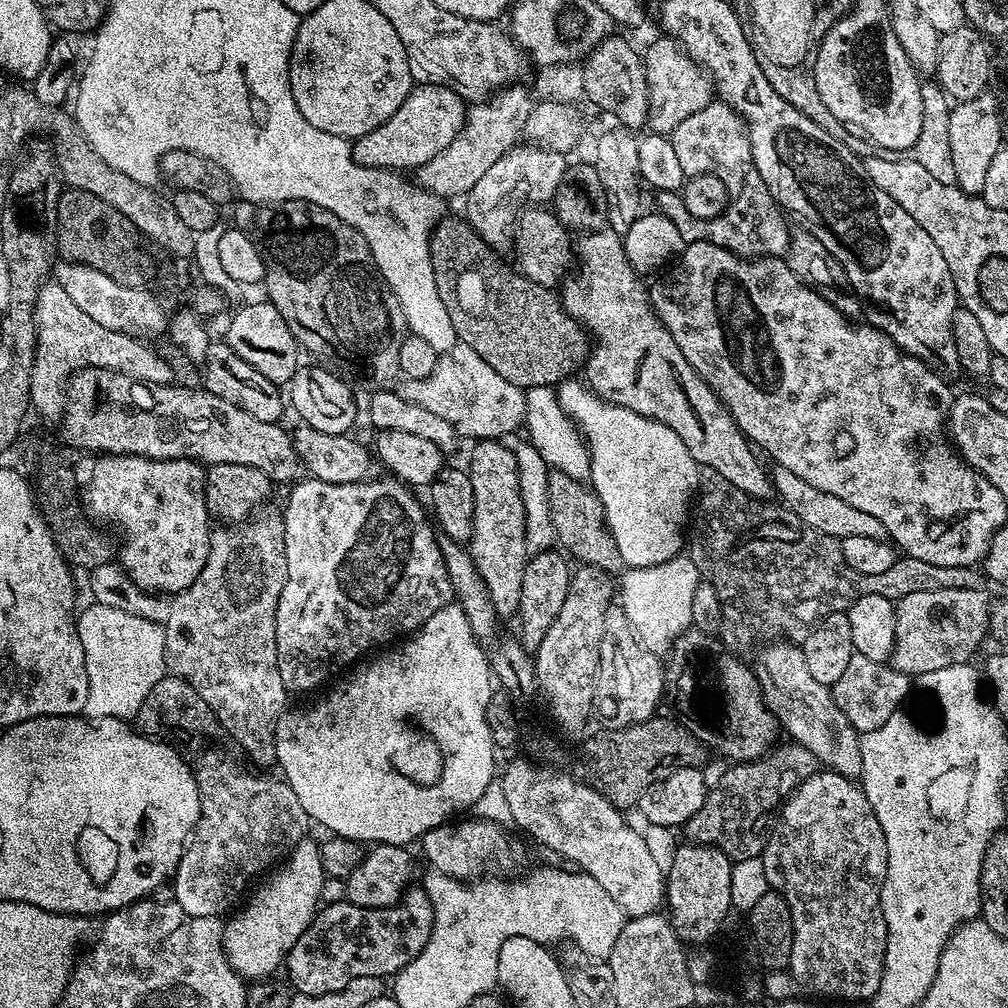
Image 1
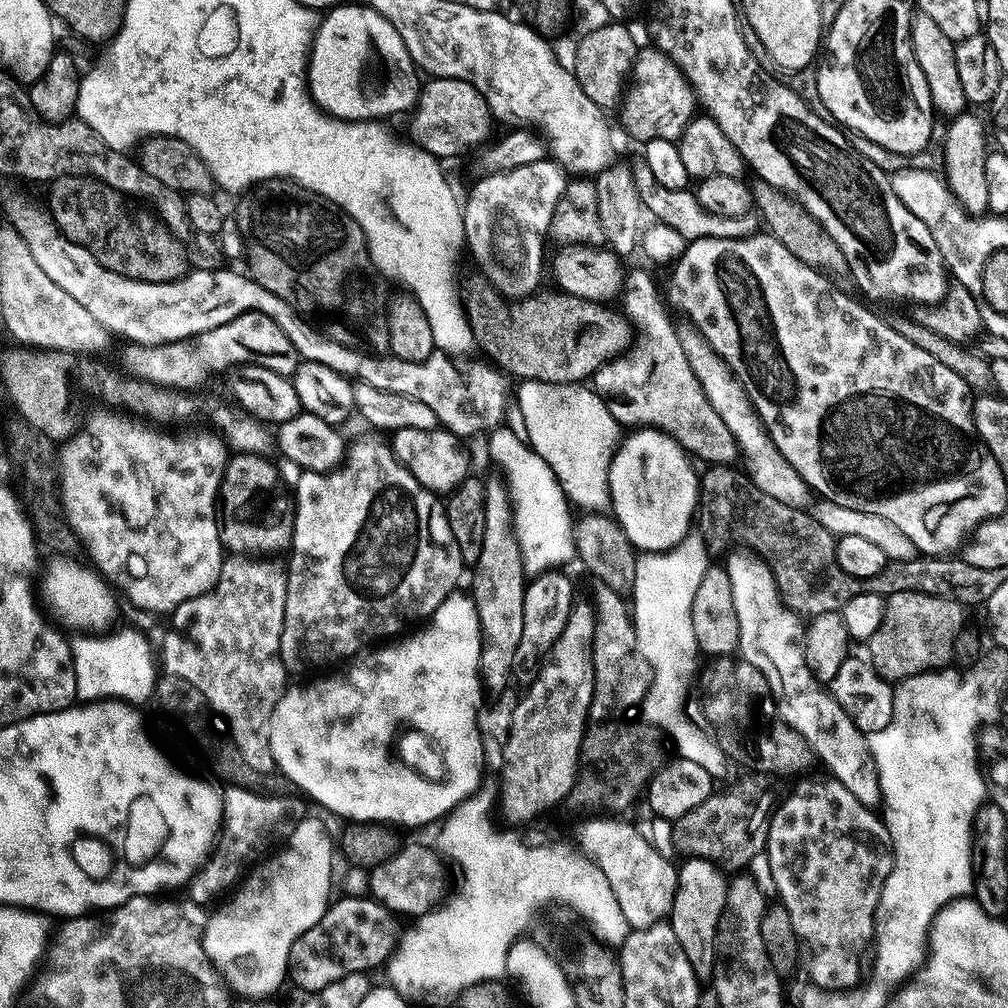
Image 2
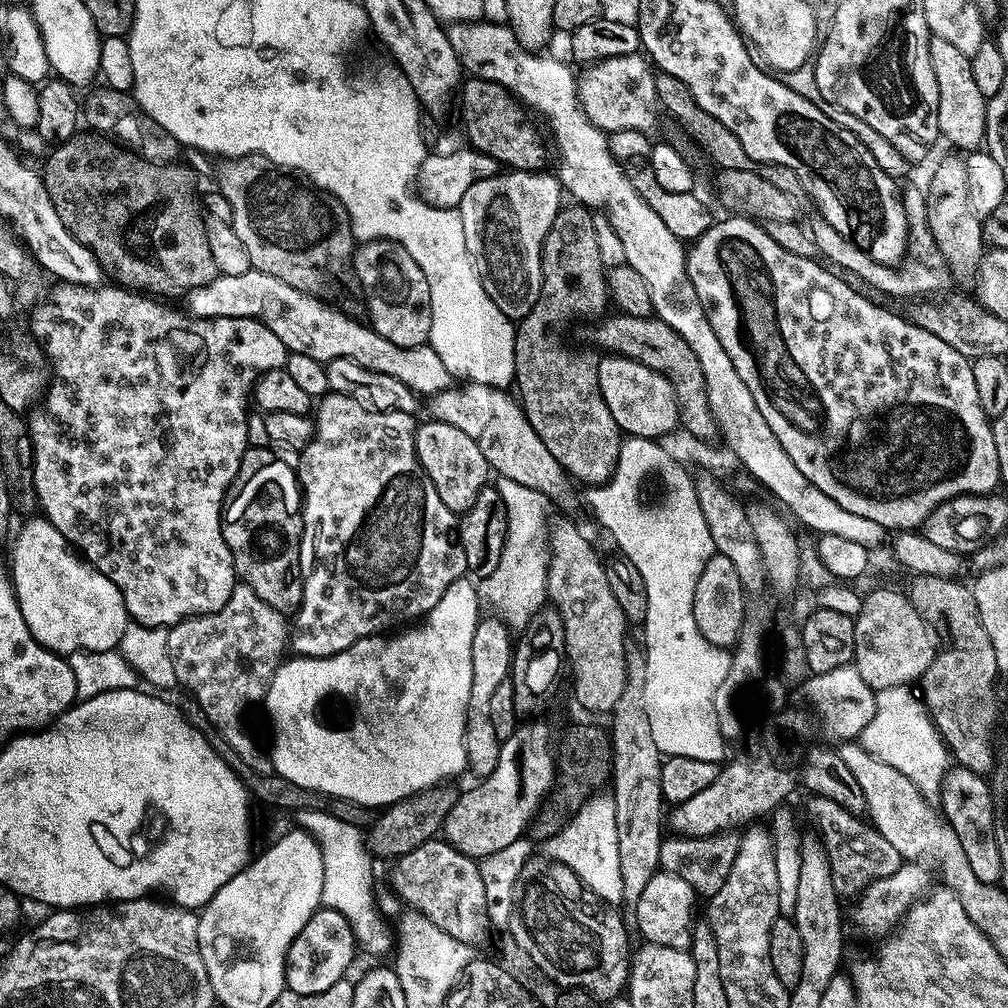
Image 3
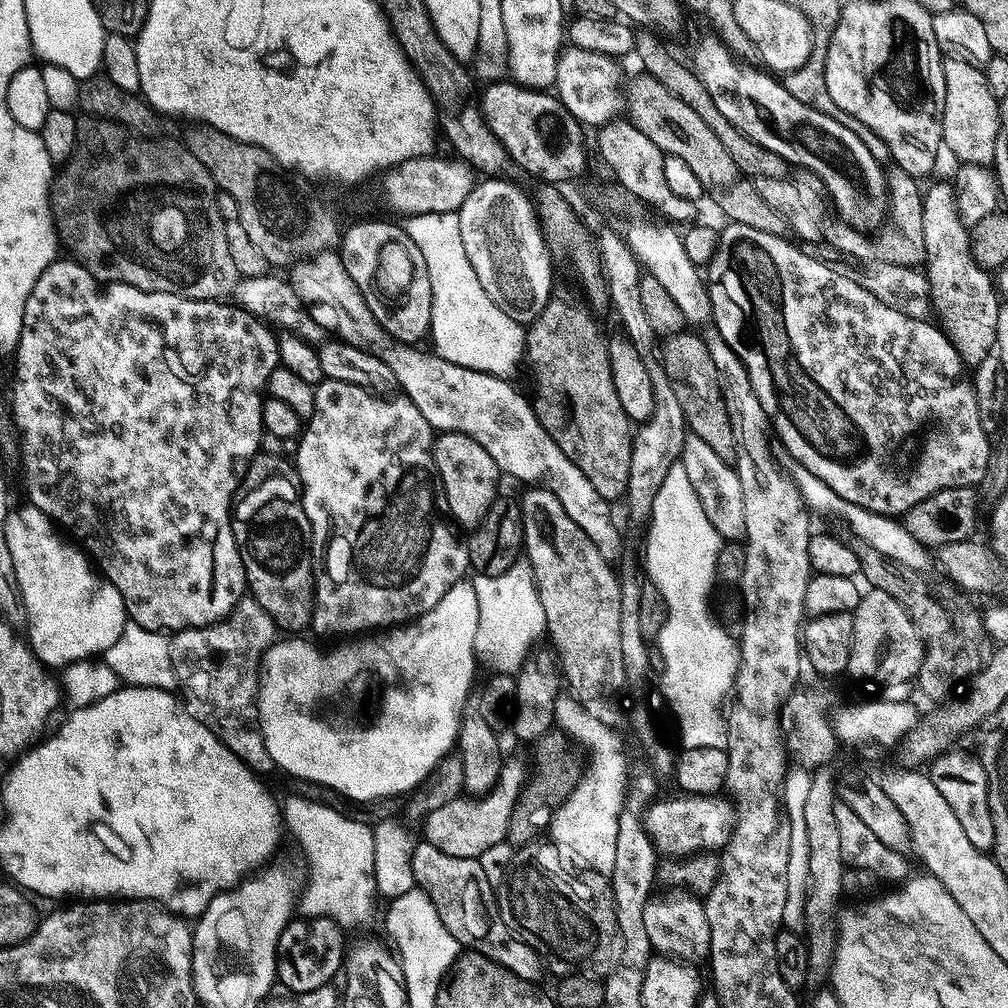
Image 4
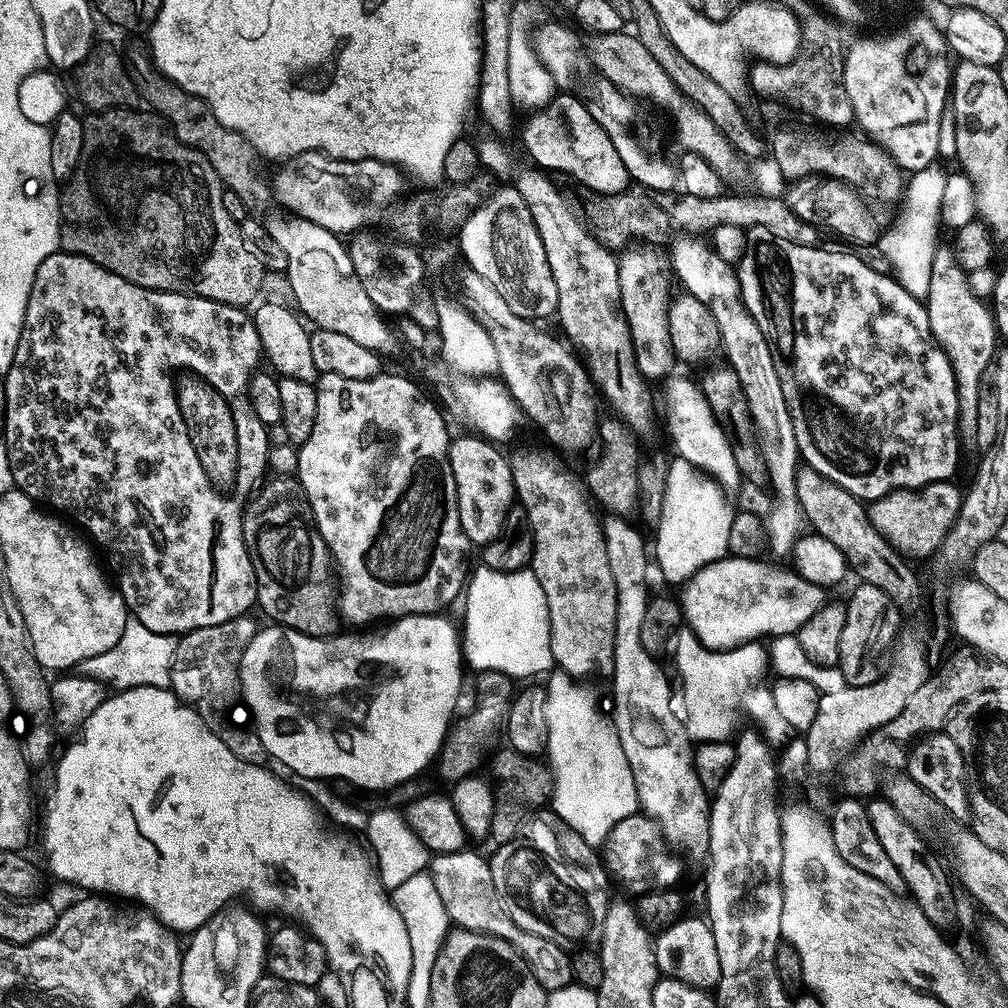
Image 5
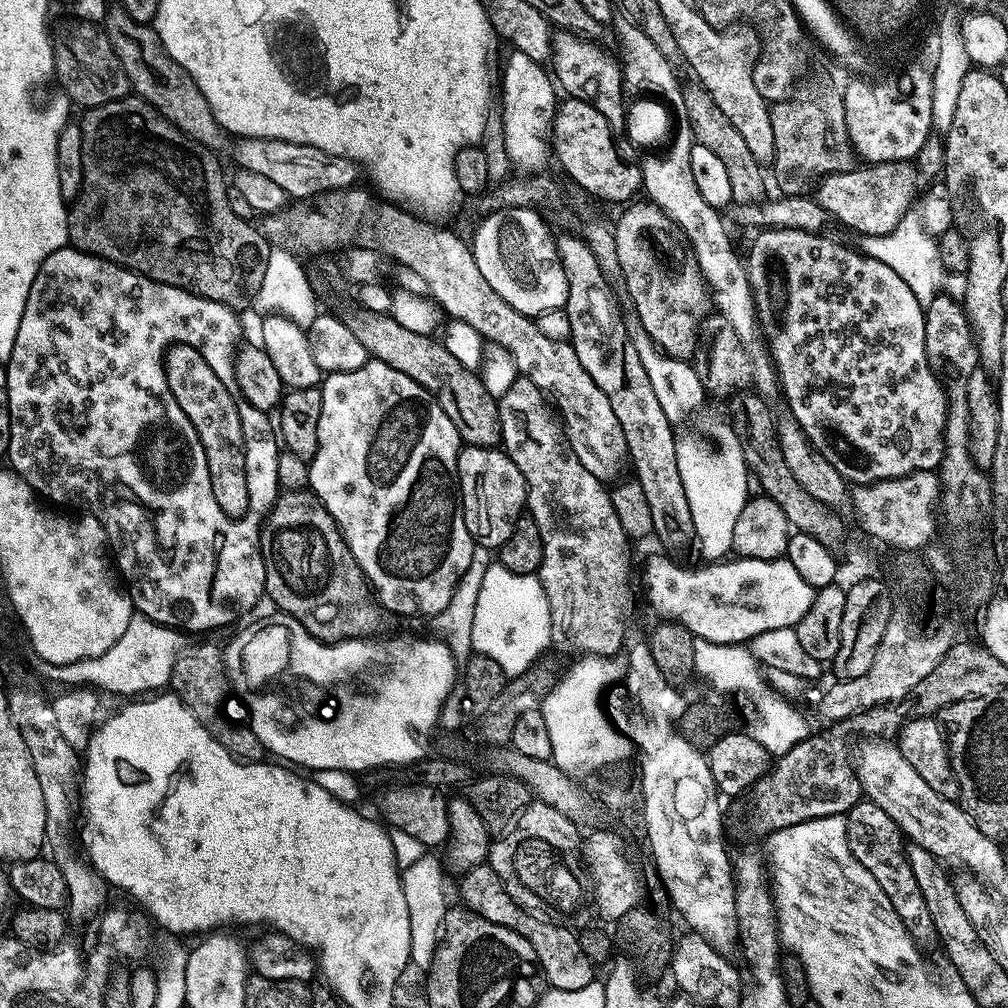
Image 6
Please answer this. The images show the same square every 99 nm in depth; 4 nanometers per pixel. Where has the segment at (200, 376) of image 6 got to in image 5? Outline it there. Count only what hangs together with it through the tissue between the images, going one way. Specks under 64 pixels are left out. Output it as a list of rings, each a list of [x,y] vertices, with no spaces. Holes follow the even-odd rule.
[[[199,378],[188,379],[190,380],[179,381],[178,399],[180,413],[190,434],[190,442],[194,442],[194,450],[198,454],[198,460],[202,462],[202,468],[206,470],[208,479],[216,486],[221,486],[224,483],[227,485],[236,472],[238,452],[231,406],[203,380]]]

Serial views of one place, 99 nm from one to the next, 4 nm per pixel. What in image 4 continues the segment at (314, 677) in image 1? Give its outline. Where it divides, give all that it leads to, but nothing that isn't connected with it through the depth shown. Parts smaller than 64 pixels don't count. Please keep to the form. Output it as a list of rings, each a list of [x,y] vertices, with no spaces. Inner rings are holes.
[[[327,378],[315,385],[315,389],[314,410],[312,415],[307,417],[302,428],[302,435],[295,445],[295,447],[297,446],[296,472],[300,475],[298,484],[302,489],[302,503],[306,510],[306,518],[312,527],[310,551],[312,575],[316,577],[316,603],[312,610],[311,631],[316,631],[320,636],[348,638],[353,634],[367,633],[369,630],[384,630],[397,622],[411,622],[416,617],[434,610],[434,606],[438,606],[438,602],[442,602],[442,594],[446,594],[446,590],[450,590],[450,586],[465,579],[467,572],[464,571],[469,571],[470,568],[468,545],[462,536],[460,540],[459,534],[461,535],[461,533],[454,527],[454,521],[448,515],[440,481],[436,474],[436,463],[432,457],[434,430],[428,425],[426,418],[422,416],[414,402],[403,394],[392,394],[385,398],[362,386],[354,386],[350,382],[338,382]]]

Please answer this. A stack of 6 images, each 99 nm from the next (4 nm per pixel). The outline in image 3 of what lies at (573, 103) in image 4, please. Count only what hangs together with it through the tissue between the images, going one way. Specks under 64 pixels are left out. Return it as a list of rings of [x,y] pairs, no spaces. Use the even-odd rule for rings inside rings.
[[[643,55],[619,56],[587,67],[578,76],[580,104],[584,112],[606,134],[618,131],[638,131],[652,134],[656,128],[657,73]]]

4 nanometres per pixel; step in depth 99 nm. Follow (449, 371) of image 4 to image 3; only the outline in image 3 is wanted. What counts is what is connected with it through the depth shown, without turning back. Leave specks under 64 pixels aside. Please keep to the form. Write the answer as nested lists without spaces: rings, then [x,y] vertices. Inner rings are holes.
[[[465,383],[449,387],[447,392],[435,397],[431,415],[450,426],[458,426],[462,434],[470,434],[478,442],[478,450],[486,458],[489,469],[497,477],[530,486],[547,496],[551,501],[568,508],[572,504],[572,488],[569,477],[560,463],[542,446],[542,438],[530,426],[523,408],[515,399],[508,397],[503,388],[491,388],[485,384]],[[460,387],[460,388],[456,388]],[[497,472],[497,473],[496,473]]]

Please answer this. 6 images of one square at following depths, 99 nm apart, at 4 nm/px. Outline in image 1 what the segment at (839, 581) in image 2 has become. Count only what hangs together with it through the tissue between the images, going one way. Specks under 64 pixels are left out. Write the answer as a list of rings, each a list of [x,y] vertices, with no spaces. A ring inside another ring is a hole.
[[[709,468],[700,469],[700,487],[698,495],[694,500],[694,523],[690,528],[690,555],[694,566],[698,569],[701,577],[708,583],[712,584],[717,596],[721,602],[721,618],[722,635],[728,639],[728,644],[732,648],[740,648],[743,644],[748,644],[757,636],[758,639],[764,640],[760,642],[772,642],[783,632],[792,632],[795,628],[803,629],[805,626],[811,626],[817,620],[821,620],[824,616],[829,616],[832,612],[843,612],[848,609],[851,604],[858,598],[866,598],[866,594],[878,594],[882,598],[893,602],[906,598],[906,594],[918,594],[918,590],[954,590],[955,588],[979,588],[982,581],[976,576],[968,576],[965,569],[958,566],[934,566],[934,562],[922,562],[918,558],[910,558],[906,555],[901,555],[895,562],[894,566],[890,566],[890,570],[885,570],[882,574],[858,574],[858,570],[850,570],[850,566],[846,566],[846,558],[842,558],[842,550],[840,549],[840,541],[835,536],[830,534],[822,534],[818,530],[814,530],[804,523],[783,506],[775,508],[772,502],[763,500],[753,500],[742,490],[738,490],[738,486],[733,486],[731,482],[726,482],[726,478],[722,478],[722,474],[718,474],[718,470],[710,470]]]

